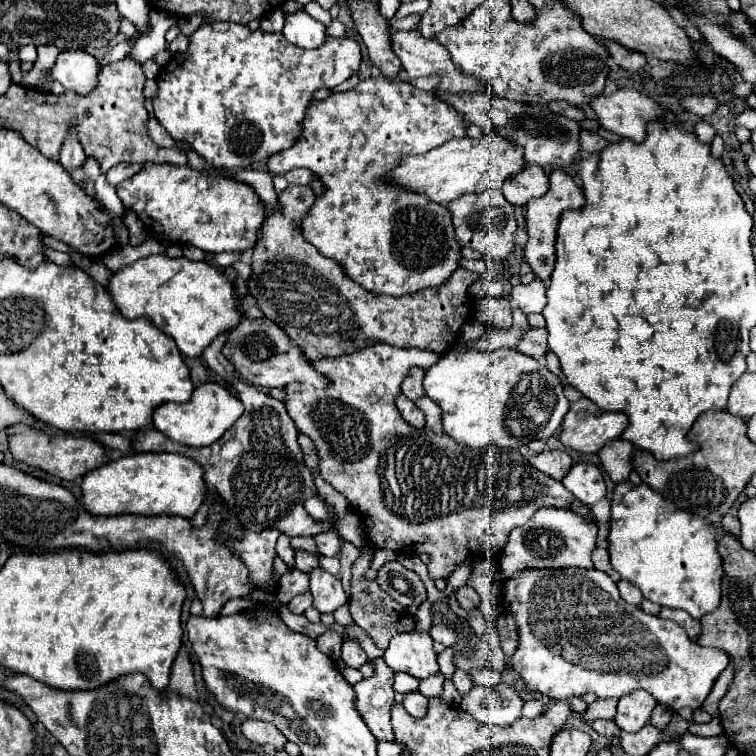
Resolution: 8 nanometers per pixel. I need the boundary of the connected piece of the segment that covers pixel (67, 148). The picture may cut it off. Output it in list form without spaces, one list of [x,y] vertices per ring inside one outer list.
[[[71,133],[71,135],[65,139],[65,143],[63,143],[63,149],[61,149],[61,153],[59,153],[59,163],[61,163],[67,171],[73,171],[73,169],[83,167],[85,159],[87,159],[87,155],[83,153],[83,149],[81,149],[77,137]]]

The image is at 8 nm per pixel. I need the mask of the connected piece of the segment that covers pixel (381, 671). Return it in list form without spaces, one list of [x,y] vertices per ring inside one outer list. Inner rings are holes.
[[[371,659],[373,677],[359,681],[353,685],[355,689],[355,707],[369,727],[369,731],[379,741],[393,741],[393,729],[389,723],[391,705],[393,705],[393,671],[385,665],[385,661]]]

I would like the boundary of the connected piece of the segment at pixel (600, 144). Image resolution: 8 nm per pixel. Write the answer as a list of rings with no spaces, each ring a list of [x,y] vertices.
[[[581,129],[581,149],[583,149],[583,151],[587,151],[587,153],[597,153],[597,151],[601,151],[605,145],[607,145],[607,141],[605,141],[603,137],[599,137],[599,135],[593,133],[593,131]]]

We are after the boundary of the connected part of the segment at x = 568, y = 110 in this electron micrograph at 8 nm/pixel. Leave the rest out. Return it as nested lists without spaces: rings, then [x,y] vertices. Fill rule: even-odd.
[[[557,103],[557,113],[567,117],[567,119],[573,119],[573,121],[583,121],[585,119],[583,113],[577,107],[569,105],[569,103]]]

